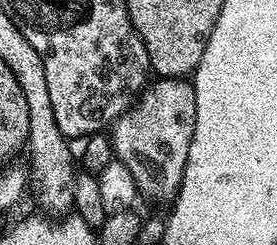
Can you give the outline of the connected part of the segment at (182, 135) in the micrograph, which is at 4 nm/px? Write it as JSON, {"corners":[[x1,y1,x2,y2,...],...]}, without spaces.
{"corners":[[157,78,140,92,135,103,116,118,110,127,112,154,126,166,134,179,139,194,145,199,175,200,180,193,182,177,188,164,188,150,196,124,196,89,187,78]]}

